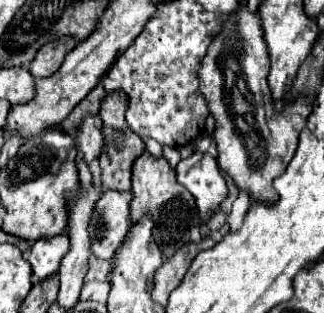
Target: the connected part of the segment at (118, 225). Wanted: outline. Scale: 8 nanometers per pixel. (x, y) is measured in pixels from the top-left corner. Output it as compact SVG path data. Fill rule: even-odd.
M104 191L102 199L96 205L96 217L92 219L92 253L98 259L112 259L116 249L122 245L122 241L126 239L128 231L130 231L130 201L132 201L132 193L130 191Z

